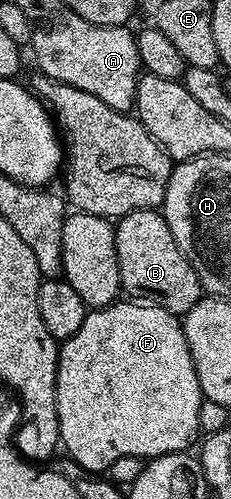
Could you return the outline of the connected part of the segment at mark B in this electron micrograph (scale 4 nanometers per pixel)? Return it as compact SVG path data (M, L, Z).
M133 210L117 219L114 235L116 236L116 256L120 264L120 280L122 289L131 299L158 306L175 316L185 316L204 296L202 281L196 276L192 264L180 252L176 240L166 223L166 217L158 210Z

